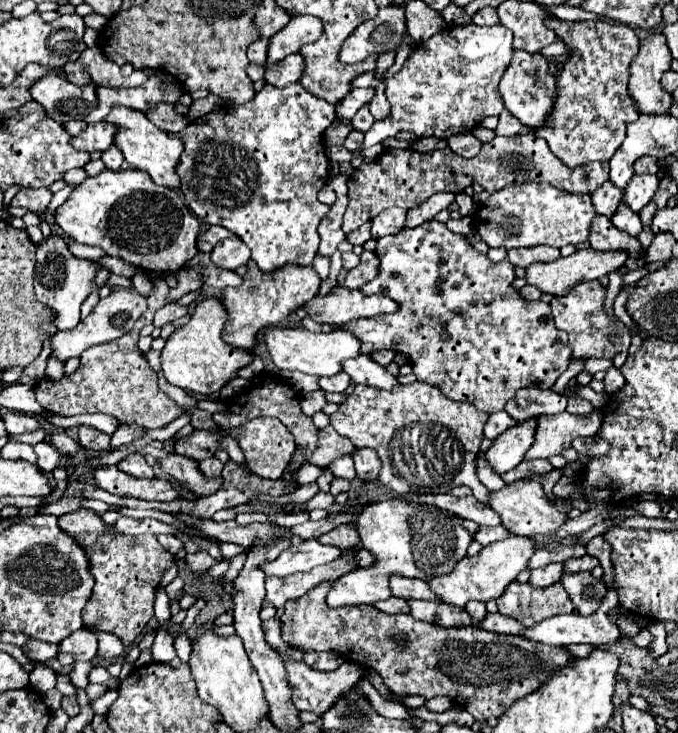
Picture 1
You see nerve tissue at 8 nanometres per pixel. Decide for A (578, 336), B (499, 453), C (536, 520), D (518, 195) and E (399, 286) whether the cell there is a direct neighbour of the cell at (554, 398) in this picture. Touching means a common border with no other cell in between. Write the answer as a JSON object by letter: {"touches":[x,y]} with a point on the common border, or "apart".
{"A":"apart","B":{"touches":[526,419]},"C":"apart","D":"apart","E":{"touches":[525,387]}}

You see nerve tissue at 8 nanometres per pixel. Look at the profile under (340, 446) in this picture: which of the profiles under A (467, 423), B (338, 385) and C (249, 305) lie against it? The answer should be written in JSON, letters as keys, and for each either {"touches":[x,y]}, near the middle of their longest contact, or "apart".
{"A":{"touches":[342,435]},"B":"apart","C":"apart"}

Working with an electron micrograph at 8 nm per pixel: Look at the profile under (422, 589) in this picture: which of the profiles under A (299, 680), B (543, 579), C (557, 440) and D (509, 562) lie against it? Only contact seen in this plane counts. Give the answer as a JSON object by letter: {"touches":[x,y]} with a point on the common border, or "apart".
{"A":"apart","B":"apart","C":"apart","D":{"touches":[432,590]}}

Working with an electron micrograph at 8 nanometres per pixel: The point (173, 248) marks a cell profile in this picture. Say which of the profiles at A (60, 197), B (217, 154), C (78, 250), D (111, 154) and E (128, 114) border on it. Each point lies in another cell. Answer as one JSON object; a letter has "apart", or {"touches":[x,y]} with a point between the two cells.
{"A":{"touches":[63,202]},"B":{"touches":[188,207]},"C":{"touches":[89,245]},"D":{"touches":[111,170]},"E":{"touches":[152,179]}}

